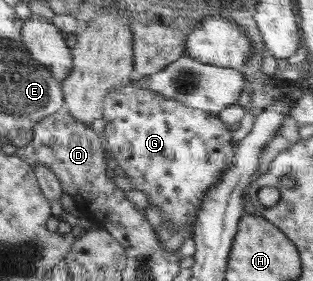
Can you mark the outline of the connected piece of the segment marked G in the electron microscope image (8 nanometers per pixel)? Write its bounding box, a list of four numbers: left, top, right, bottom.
[100,77,238,233]

